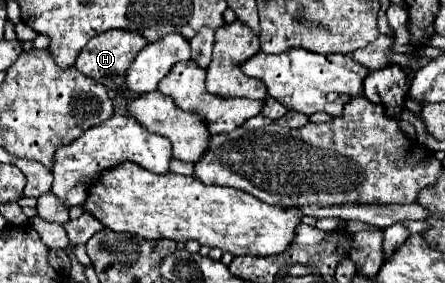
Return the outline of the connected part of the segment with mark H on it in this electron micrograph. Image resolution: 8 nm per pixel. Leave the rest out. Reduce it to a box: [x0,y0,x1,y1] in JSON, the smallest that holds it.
[75,30,147,90]

